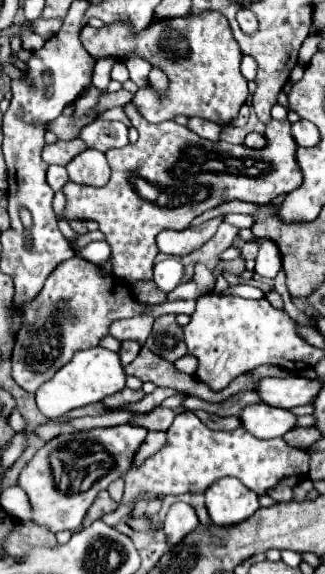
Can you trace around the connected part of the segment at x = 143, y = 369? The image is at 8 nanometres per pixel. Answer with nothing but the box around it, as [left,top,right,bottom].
[125,349,197,395]

